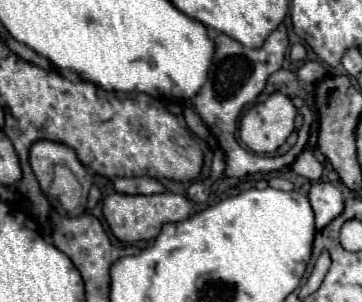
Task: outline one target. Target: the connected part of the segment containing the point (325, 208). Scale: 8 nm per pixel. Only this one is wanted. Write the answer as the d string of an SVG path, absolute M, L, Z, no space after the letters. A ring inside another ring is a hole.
M331 182L313 184L309 190L309 202L311 202L313 212L315 212L317 230L321 230L333 218L343 214L343 208L345 208L343 192L337 186L333 186Z

